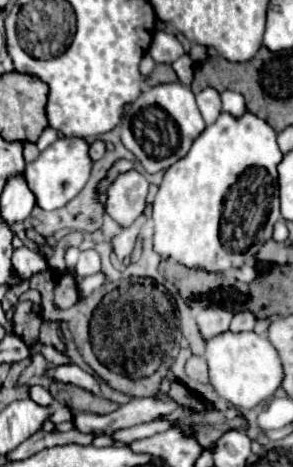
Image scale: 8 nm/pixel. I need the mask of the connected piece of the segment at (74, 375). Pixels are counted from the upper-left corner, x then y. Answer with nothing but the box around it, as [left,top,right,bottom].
[46,365,102,395]

